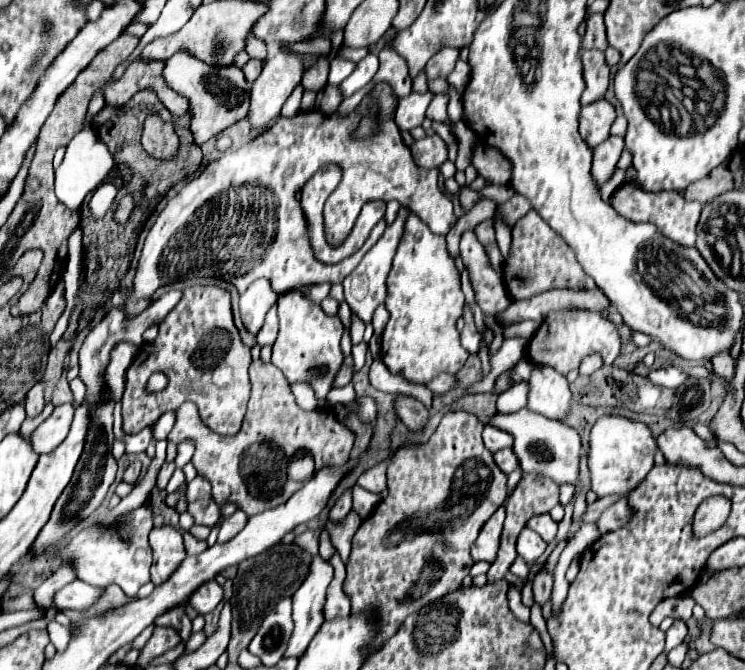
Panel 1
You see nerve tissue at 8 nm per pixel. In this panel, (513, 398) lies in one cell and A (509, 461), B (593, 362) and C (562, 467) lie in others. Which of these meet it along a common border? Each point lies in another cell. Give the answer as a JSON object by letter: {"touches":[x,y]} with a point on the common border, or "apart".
{"A":"apart","B":"apart","C":{"touches":[510,412]}}

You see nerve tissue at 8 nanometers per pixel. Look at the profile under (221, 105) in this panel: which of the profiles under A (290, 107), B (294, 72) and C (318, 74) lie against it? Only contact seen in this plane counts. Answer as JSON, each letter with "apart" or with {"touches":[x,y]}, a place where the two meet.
{"A":"apart","B":{"touches":[249,100]},"C":"apart"}

